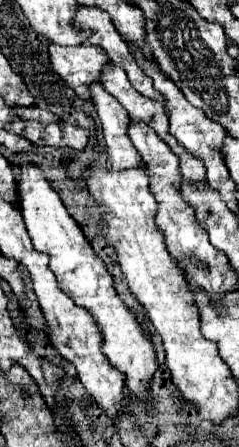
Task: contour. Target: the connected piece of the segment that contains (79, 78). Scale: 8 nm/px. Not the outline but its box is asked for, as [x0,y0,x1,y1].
[51,43,109,101]

